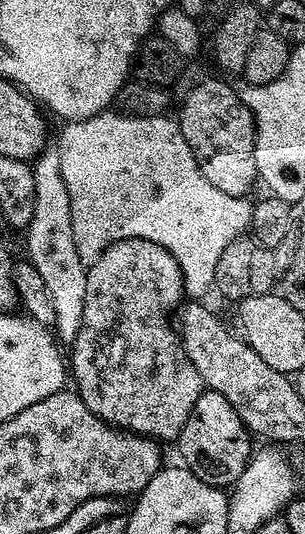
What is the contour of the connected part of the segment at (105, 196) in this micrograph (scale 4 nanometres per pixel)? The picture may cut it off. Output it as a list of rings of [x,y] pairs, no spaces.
[[[128,113],[101,118],[92,115],[91,118],[67,121],[63,126],[66,127],[58,138],[56,149],[70,197],[72,232],[80,260],[87,264],[95,262],[113,242],[120,240],[152,240],[168,248],[180,264],[182,277],[186,279],[186,294],[194,300],[205,299],[205,294],[214,286],[216,264],[220,264],[224,248],[228,248],[232,240],[243,237],[251,225],[251,203],[246,203],[245,197],[220,192],[216,184],[208,184],[173,117],[139,118]]]

